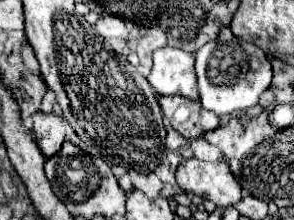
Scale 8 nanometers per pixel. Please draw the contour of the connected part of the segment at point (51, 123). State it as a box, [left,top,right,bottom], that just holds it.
[32,111,66,157]

